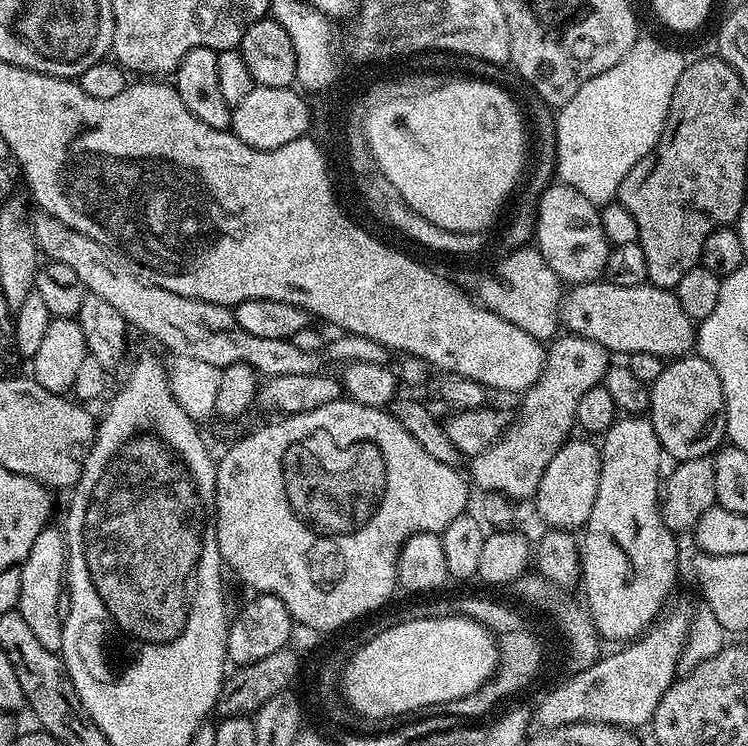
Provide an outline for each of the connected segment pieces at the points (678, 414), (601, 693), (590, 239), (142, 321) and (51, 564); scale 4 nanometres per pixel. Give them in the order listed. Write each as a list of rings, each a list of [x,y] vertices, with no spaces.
[[[685,354],[665,363],[662,374],[650,385],[647,415],[665,453],[679,462],[711,457],[725,443],[727,402],[722,382],[713,366],[699,354]]]
[[[669,607],[663,614],[657,616],[652,627],[643,636],[625,643],[621,652],[610,651],[604,654],[600,661],[581,672],[573,671],[565,684],[557,686],[553,692],[548,692],[540,700],[540,705],[534,708],[534,724],[537,729],[551,730],[561,724],[574,724],[577,722],[591,722],[594,724],[615,724],[629,730],[640,728],[651,721],[654,710],[658,710],[658,702],[662,702],[662,694],[677,679],[676,667],[684,644],[688,638],[688,627],[692,624],[690,612],[684,608]]]
[[[553,182],[540,195],[534,247],[565,285],[595,284],[604,275],[610,245],[602,230],[600,208],[574,186]]]
[[[37,211],[30,223],[41,257],[72,267],[78,273],[85,293],[98,294],[98,298],[102,298],[108,305],[114,306],[118,314],[122,314],[129,326],[135,331],[137,328],[142,335],[157,340],[166,351],[172,352],[173,357],[198,358],[198,362],[210,362],[210,366],[219,369],[231,364],[249,364],[264,378],[321,371],[320,352],[301,350],[294,346],[292,339],[256,338],[242,330],[229,305],[186,298],[140,279],[130,265],[106,246],[102,246],[102,242],[94,242],[94,238],[66,226],[66,222],[58,222],[58,218]]]
[[[55,526],[44,528],[42,534],[38,534],[38,538],[34,538],[34,546],[30,546],[30,554],[26,554],[24,563],[19,565],[19,569],[22,578],[22,594],[18,610],[22,614],[23,620],[30,625],[30,631],[38,637],[38,642],[42,642],[42,646],[46,646],[46,650],[59,653],[62,646],[62,630],[64,629],[62,593],[66,588],[66,545],[63,531]]]

